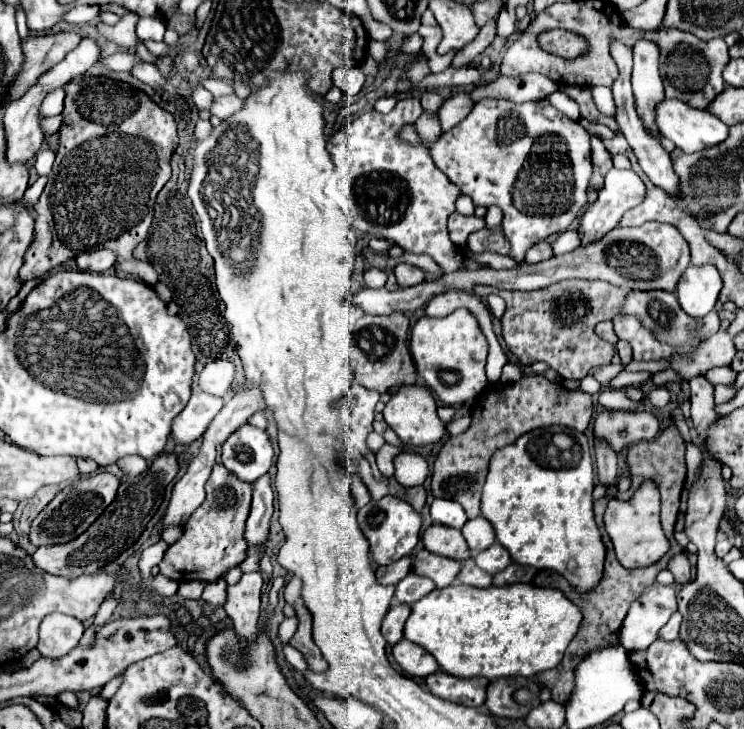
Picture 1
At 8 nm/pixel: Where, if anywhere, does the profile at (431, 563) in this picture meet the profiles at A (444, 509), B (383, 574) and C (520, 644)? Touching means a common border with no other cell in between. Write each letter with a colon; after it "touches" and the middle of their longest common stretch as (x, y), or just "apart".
A: apart
B: touches (412, 564)
C: touches (445, 586)

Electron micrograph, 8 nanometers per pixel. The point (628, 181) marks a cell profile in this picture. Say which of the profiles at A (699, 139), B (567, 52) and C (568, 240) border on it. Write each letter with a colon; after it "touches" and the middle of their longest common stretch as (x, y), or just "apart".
A: apart
B: apart
C: touches (579, 234)

